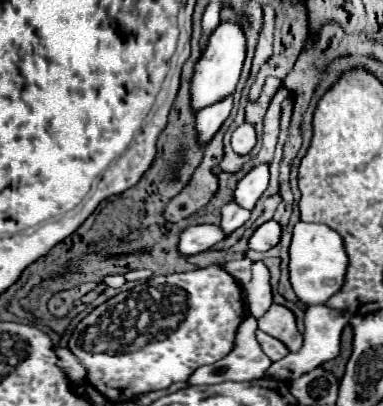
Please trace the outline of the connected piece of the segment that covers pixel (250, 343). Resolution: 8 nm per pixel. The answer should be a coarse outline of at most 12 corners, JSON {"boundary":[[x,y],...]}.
{"boundary":[[257,321],[239,325],[233,351],[199,367],[187,385],[255,381],[271,359],[261,351]]}

